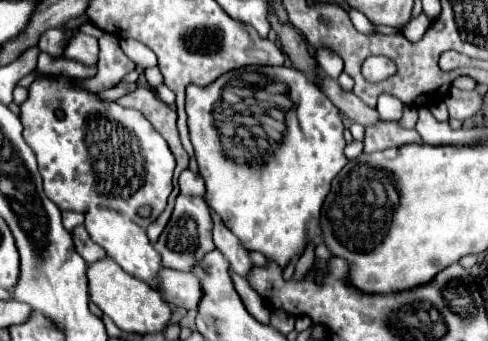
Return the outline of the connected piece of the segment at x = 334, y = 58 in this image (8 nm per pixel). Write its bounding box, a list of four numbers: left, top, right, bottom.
[314,46,342,78]

